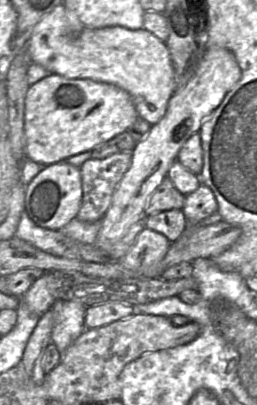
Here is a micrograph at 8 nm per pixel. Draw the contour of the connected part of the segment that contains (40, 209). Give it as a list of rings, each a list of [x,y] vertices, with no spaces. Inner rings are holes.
[[[66,162],[48,165],[26,186],[25,212],[39,227],[60,230],[75,219],[82,202],[82,180],[80,168]]]

